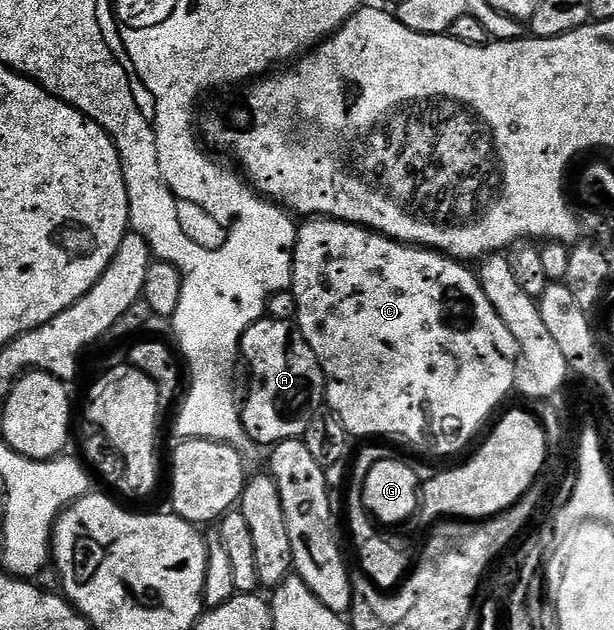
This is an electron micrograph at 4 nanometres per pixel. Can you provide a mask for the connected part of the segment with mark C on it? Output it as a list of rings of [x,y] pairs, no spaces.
[[[311,217],[303,220],[298,225],[298,238],[294,244],[294,276],[292,278],[292,290],[294,292],[294,302],[296,303],[296,324],[298,330],[302,332],[303,339],[308,343],[308,347],[312,347],[312,351],[322,368],[322,373],[326,376],[325,404],[328,406],[330,412],[337,415],[340,423],[346,428],[346,432],[351,438],[370,437],[366,439],[382,439],[378,437],[403,437],[404,440],[411,441],[412,444],[419,445],[420,448],[427,449],[428,452],[435,453],[438,457],[450,457],[453,453],[460,452],[477,435],[478,428],[490,416],[492,416],[491,418],[495,416],[494,408],[509,393],[513,394],[515,392],[514,372],[518,366],[518,344],[516,343],[516,339],[512,339],[512,333],[508,331],[508,327],[504,327],[504,319],[500,319],[496,307],[492,307],[492,303],[488,303],[488,295],[484,295],[482,285],[478,281],[477,276],[471,270],[469,273],[466,269],[469,268],[463,262],[455,261],[454,258],[448,257],[444,253],[435,253],[432,249],[424,249],[417,245],[405,245],[402,241],[393,241],[391,237],[386,237],[383,233],[374,233],[371,229],[365,229],[362,225],[353,225],[347,221],[333,221],[331,217]]]

